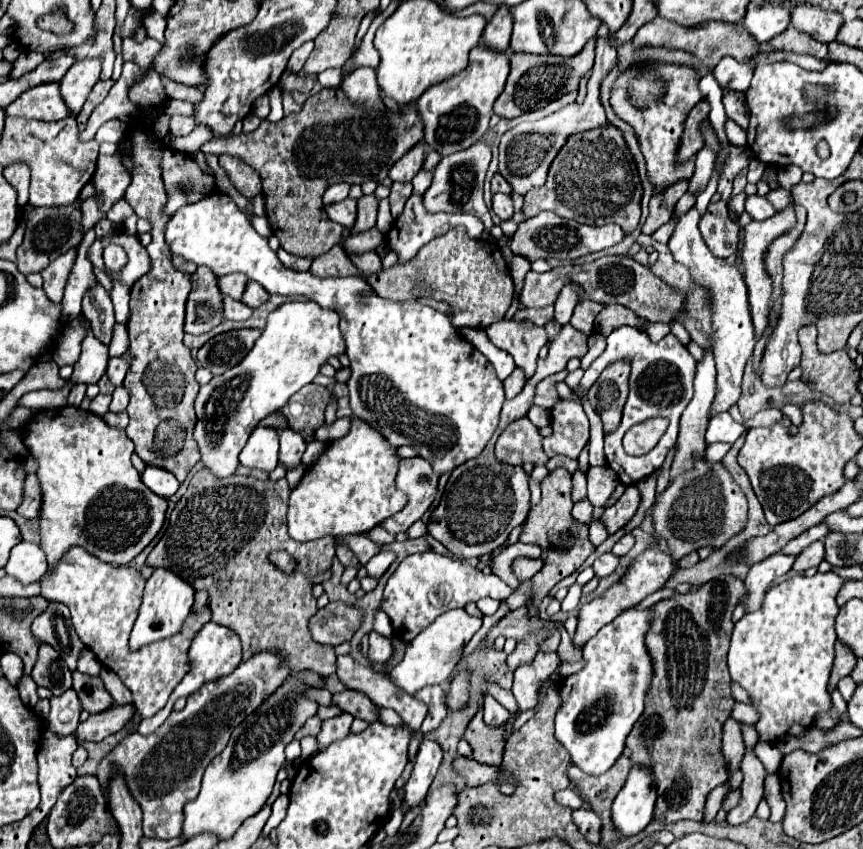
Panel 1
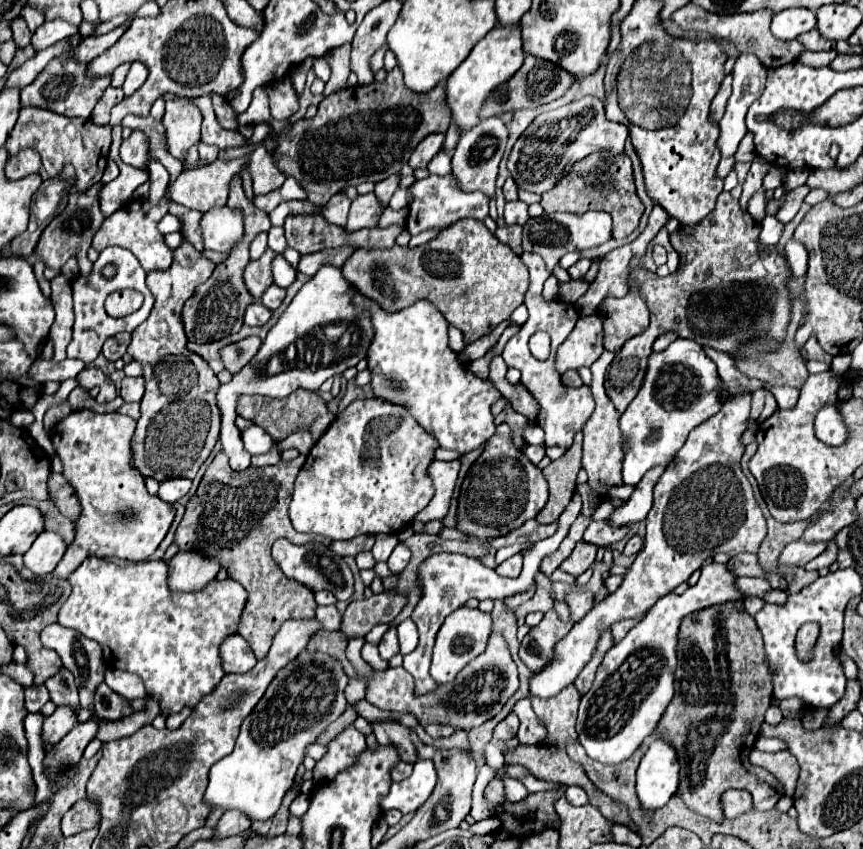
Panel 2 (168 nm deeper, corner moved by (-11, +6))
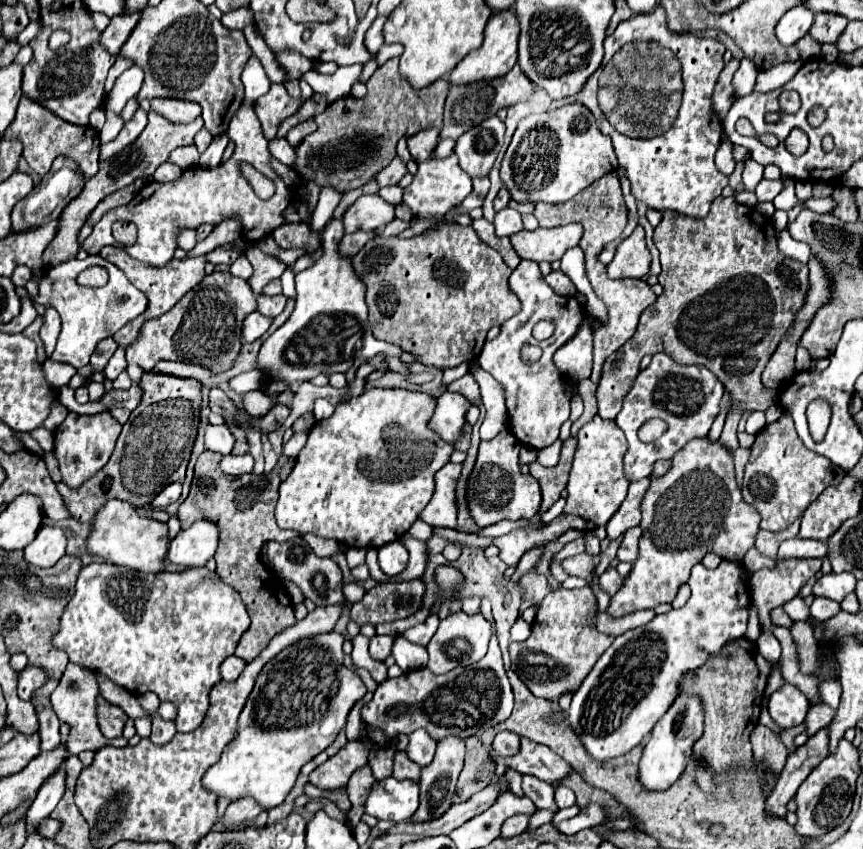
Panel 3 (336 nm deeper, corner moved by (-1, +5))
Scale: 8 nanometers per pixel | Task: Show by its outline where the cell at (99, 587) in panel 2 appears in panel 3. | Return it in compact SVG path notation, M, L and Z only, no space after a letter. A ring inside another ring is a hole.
M103 562L103 564L89 564L89 566L81 568L79 578L77 578L77 586L75 586L75 594L69 600L69 604L65 606L63 616L59 620L59 630L53 634L51 642L55 648L65 650L69 654L69 660L107 676L115 684L127 688L131 694L143 694L143 692L151 690L159 696L159 700L173 702L179 710L177 720L175 720L177 732L191 732L203 722L203 716L205 716L207 706L209 706L209 690L221 680L221 674L219 674L221 660L225 660L227 656L231 656L235 652L235 646L237 646L241 634L245 632L245 628L249 628L249 614L245 610L245 604L241 602L239 592L235 588L231 588L229 584L225 584L215 572L209 572L207 568L187 568L183 572L173 572L173 574L169 574L169 572L167 574L165 572L143 574L143 572L133 572L125 566L115 566L109 562Z

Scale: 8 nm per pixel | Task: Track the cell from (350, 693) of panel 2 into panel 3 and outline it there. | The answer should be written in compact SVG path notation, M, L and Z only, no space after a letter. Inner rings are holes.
M367 692L359 702L355 702L355 706L351 708L349 716L347 716L347 726L345 726L345 732L347 732L347 740L359 740L359 728L361 728L361 712L362 707L367 704L373 697L372 692Z

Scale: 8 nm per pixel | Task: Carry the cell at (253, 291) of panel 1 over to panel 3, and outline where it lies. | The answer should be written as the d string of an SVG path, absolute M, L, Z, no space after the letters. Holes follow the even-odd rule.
M259 294L257 296L257 310L263 314L263 316L269 316L269 318L275 318L277 314L281 314L281 310L285 308L285 296L283 294L277 294L277 296L265 296L265 294Z

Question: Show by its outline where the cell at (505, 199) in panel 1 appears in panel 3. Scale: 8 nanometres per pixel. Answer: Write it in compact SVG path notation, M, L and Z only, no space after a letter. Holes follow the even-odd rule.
M503 208L495 214L495 234L497 236L511 236L523 228L521 214L513 208Z

